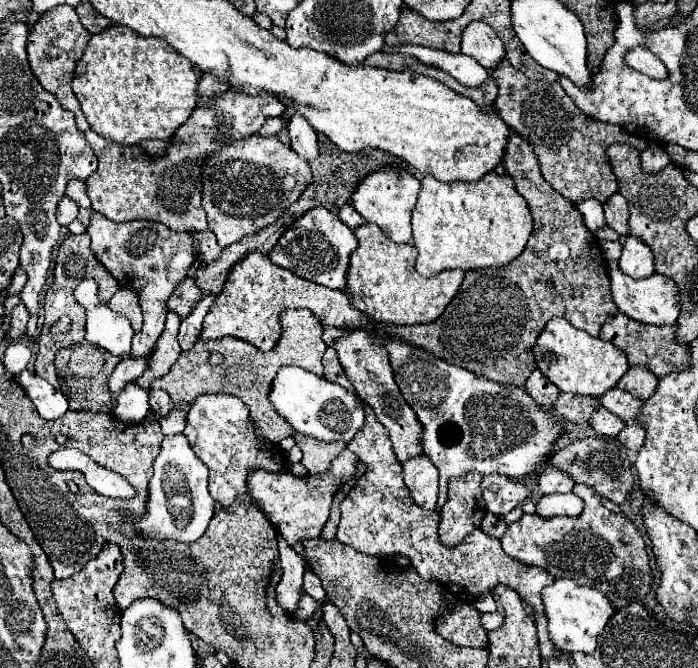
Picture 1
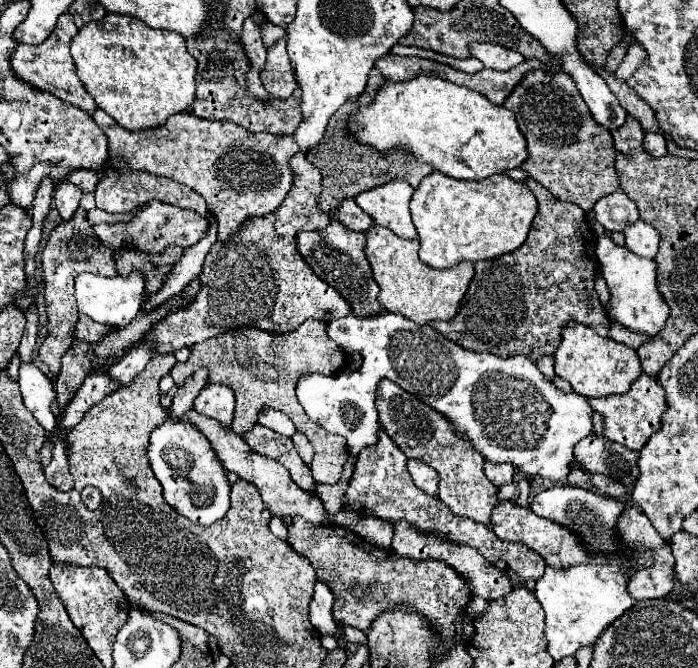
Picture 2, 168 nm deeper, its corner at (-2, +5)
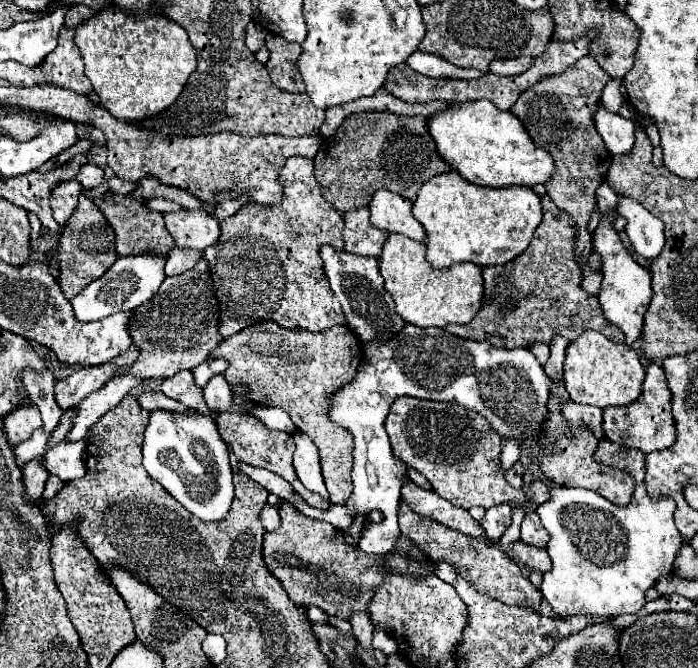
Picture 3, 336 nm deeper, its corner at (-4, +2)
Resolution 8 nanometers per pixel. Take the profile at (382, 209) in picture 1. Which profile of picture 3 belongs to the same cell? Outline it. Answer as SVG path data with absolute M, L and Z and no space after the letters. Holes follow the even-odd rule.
M379 190L369 204L371 222L379 230L403 234L423 242L427 234L425 234L425 228L413 218L411 206L413 206L411 200L389 190Z

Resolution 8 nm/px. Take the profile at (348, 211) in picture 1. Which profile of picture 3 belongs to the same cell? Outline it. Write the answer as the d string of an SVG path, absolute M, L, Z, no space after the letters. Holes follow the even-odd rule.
M369 208L365 210L355 210L345 214L345 228L343 228L343 240L345 240L345 250L351 254L359 256L381 256L381 248L387 240L387 232L377 230L369 222Z

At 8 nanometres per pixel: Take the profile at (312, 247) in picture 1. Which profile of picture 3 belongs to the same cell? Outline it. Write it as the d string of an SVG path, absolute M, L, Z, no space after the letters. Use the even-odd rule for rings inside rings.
M323 246L321 250L325 274L331 282L331 290L343 306L347 316L347 326L361 342L381 340L387 342L389 334L397 334L405 320L395 312L395 302L391 294L383 288L383 278L379 274L379 264L375 258L363 258L349 252L339 252L333 246Z

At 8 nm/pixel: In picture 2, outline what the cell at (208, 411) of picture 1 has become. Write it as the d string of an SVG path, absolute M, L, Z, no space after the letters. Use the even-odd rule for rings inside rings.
M209 383L197 395L193 409L209 419L219 421L221 427L229 429L233 423L233 413L235 413L235 395L225 385Z

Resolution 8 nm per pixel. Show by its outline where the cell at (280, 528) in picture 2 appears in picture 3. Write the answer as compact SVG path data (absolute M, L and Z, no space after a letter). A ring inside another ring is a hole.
M265 504L265 508L261 510L259 518L261 518L261 524L265 526L265 530L277 530L279 528L279 514L277 514L275 506Z

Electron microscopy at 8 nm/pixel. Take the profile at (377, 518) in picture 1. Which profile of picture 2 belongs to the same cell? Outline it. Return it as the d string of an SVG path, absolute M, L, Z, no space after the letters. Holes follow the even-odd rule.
M385 429L379 431L375 445L365 447L357 455L355 473L351 477L349 489L343 497L343 503L345 503L345 509L355 509L363 515L369 515L369 517L375 517L381 521L389 521L393 525L399 521L407 521L411 527L417 527L417 531L447 539L449 543L455 543L455 545L473 547L491 565L503 563L507 567L507 571L513 571L521 581L527 581L527 579L537 581L545 571L545 561L539 555L533 555L533 551L529 551L529 547L525 547L525 543L505 543L489 527L485 527L477 521L453 515L445 507L445 503L441 503L441 499L429 497L421 489L417 489L411 481L411 475L407 473L405 453L393 443L393 439L385 433Z

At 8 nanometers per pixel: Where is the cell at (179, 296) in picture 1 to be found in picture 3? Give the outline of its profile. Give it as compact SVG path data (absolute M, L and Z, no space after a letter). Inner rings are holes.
M103 194L103 196L95 196L93 202L101 208L101 212L105 214L105 218L109 220L109 224L115 230L117 236L117 254L119 256L129 256L129 254L139 254L145 248L153 248L159 250L161 254L167 254L175 242L171 238L171 234L165 228L163 222L163 214L161 212L153 212L147 208L147 200L145 198L133 198L133 196L119 196L119 194Z

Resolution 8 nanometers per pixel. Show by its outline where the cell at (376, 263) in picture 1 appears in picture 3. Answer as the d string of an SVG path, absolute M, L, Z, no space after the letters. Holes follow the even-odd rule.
M391 234L383 246L379 270L385 280L385 290L393 296L397 304L397 314L405 322L415 324L419 328L445 328L447 324L469 324L483 306L481 268L473 262L463 262L437 270L425 258L425 242Z

